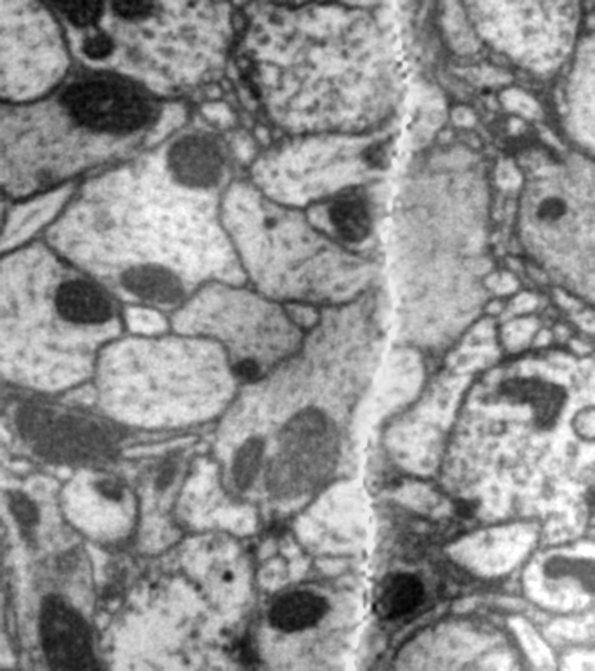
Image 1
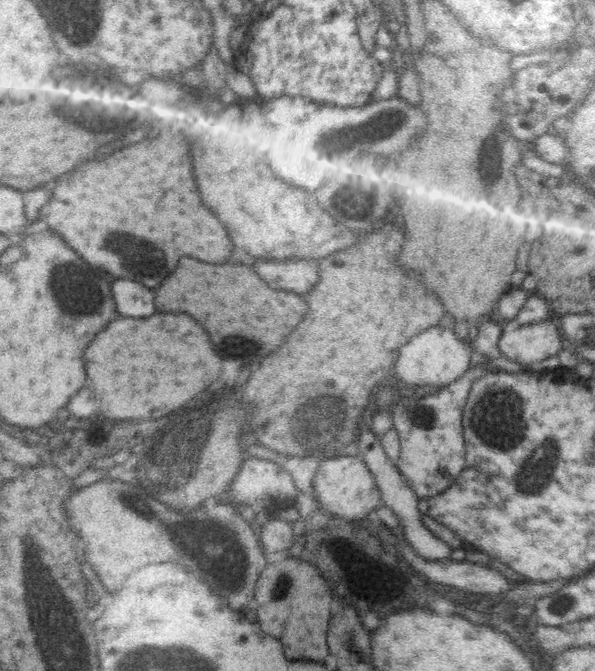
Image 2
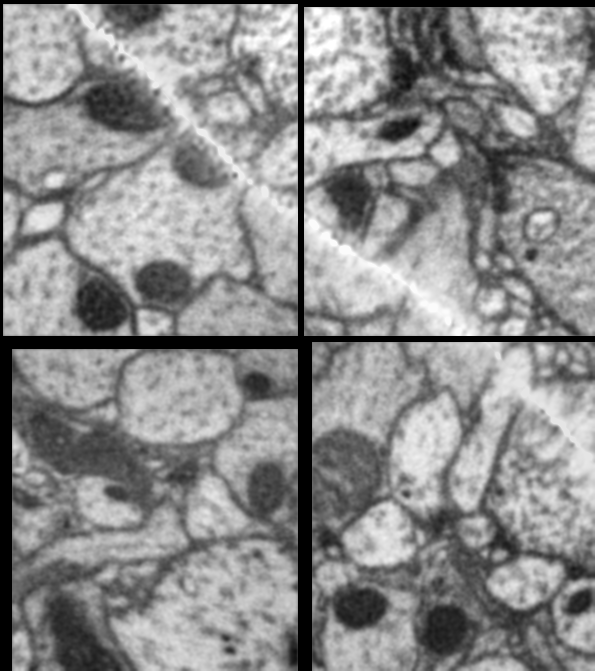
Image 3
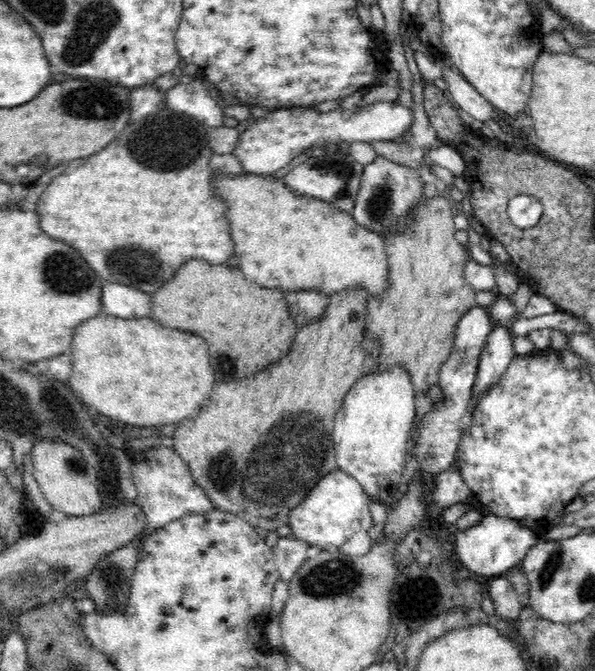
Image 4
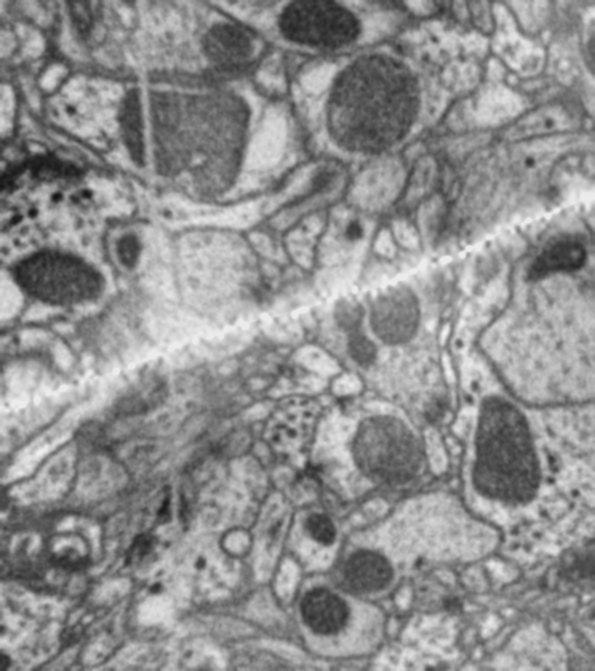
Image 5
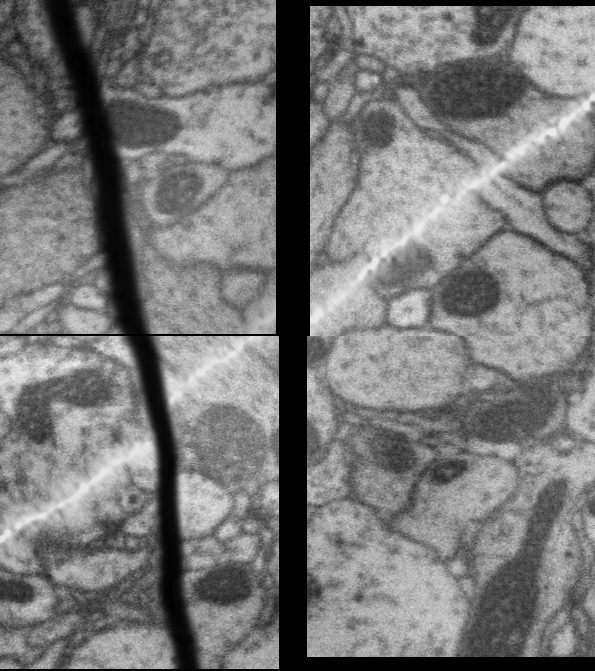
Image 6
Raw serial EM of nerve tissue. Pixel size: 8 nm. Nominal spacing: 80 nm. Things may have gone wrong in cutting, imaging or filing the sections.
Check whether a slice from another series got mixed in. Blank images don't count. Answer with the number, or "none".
5

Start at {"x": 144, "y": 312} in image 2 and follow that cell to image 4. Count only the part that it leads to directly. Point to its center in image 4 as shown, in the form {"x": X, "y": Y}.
{"x": 121, "y": 301}

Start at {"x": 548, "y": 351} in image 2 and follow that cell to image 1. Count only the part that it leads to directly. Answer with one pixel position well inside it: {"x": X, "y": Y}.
{"x": 517, "y": 334}

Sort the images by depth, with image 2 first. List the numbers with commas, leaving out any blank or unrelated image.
2, 6, 1, 3, 4

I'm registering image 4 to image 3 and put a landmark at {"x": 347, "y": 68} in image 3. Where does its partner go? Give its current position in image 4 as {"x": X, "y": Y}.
{"x": 319, "y": 59}

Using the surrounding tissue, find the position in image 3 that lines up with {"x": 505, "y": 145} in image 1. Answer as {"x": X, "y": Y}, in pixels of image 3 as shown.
{"x": 506, "y": 164}

